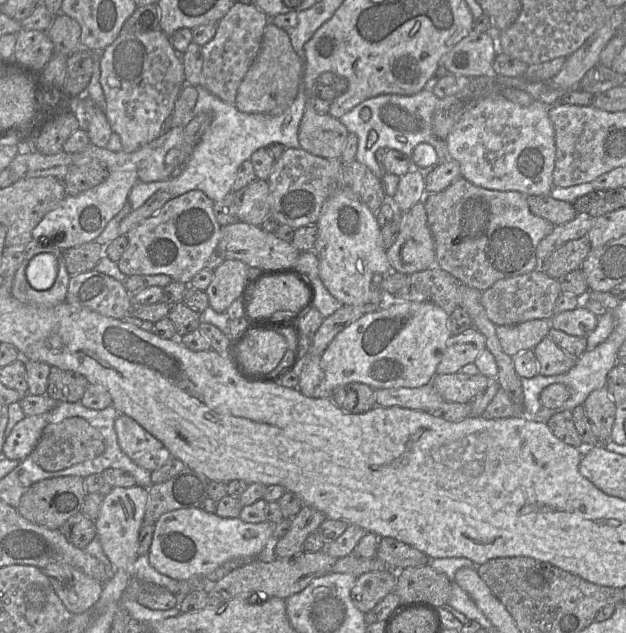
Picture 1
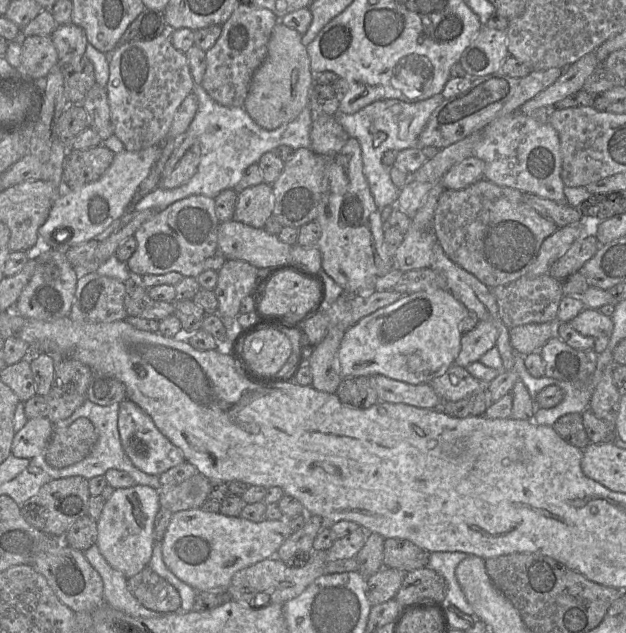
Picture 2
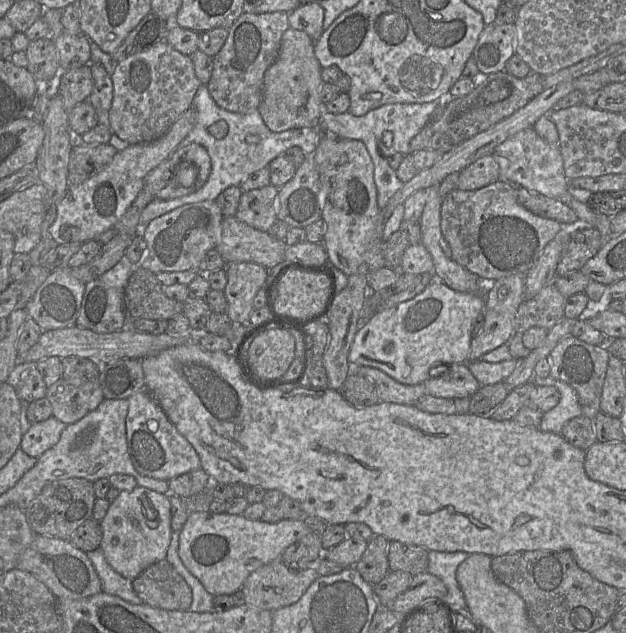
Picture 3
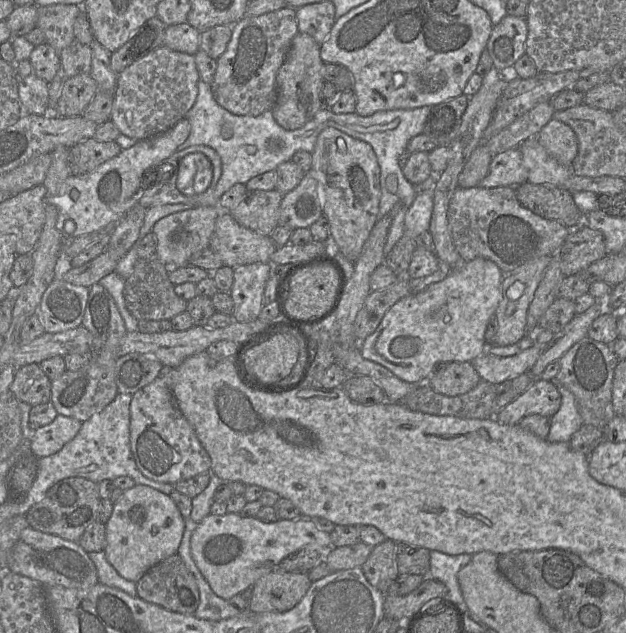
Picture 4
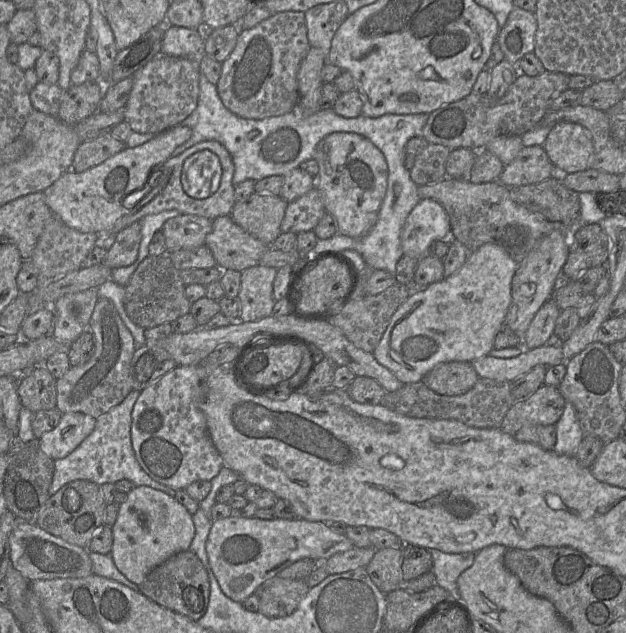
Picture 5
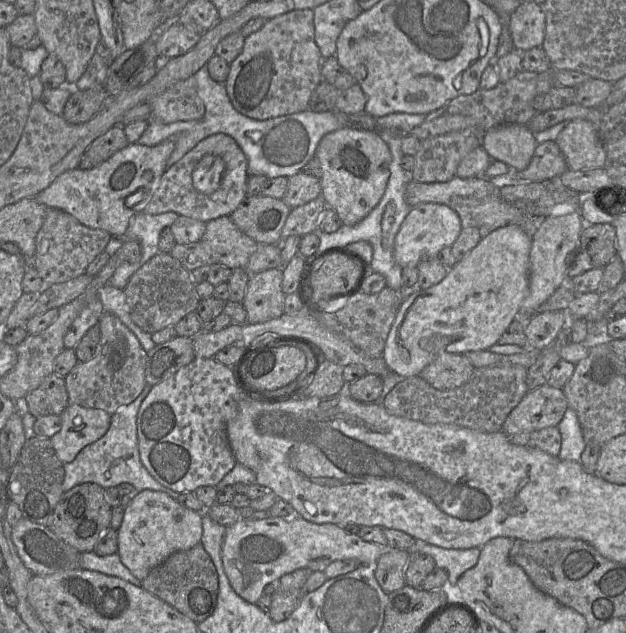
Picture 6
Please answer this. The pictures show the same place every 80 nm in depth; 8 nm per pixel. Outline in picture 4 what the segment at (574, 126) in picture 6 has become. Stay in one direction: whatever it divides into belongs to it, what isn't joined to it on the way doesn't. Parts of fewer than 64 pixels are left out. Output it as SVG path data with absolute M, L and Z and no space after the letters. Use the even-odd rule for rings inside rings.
M551 119L537 135L538 142L564 167L570 167L578 152L577 137L566 124Z

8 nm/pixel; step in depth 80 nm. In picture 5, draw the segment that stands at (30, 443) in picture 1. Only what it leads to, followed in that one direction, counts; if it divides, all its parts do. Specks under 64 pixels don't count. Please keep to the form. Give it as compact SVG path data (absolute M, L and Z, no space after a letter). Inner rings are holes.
M80 412L61 414L59 424L38 438L40 447L53 460L65 458L93 432L95 424L96 418Z

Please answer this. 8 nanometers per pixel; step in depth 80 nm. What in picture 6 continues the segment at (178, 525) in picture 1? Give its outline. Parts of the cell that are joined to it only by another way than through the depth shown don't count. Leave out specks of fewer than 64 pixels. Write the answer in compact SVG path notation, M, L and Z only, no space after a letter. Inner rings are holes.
M300 516L240 519L227 526L221 557L225 574L233 590L255 604L266 585L300 568L324 571L337 560L356 559L362 565L374 565L391 548L366 542L357 534L332 523L316 524Z

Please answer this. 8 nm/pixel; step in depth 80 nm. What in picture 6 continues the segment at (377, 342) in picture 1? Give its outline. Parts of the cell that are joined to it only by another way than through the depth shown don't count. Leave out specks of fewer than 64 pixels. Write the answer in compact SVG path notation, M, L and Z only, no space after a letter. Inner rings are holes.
M507 225L505 227L498 228L487 236L484 236L482 240L460 262L449 268L447 275L442 281L426 289L414 292L408 298L404 299L388 333L381 356L388 369L404 378L417 376L425 366L442 353L449 352L464 354L470 351L488 350L490 347L498 343L499 338L507 330L509 325L515 319L520 318L520 308L522 302L529 292L529 258L531 243L531 235L519 226Z

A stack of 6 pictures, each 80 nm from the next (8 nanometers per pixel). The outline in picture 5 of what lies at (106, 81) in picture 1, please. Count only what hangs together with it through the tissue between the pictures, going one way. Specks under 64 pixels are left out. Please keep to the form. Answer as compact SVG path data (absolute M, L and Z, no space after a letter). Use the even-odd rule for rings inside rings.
M159 53L132 76L133 87L123 108L123 122L135 133L158 135L179 125L197 107L200 76L197 59Z

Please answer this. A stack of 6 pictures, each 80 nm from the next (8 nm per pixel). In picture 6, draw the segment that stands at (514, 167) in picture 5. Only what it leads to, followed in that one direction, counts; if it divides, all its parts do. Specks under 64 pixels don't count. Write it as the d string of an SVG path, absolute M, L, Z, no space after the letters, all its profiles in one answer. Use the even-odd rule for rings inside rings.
M555 141L538 144L528 167L513 172L517 182L542 182L558 178L566 172L567 165Z

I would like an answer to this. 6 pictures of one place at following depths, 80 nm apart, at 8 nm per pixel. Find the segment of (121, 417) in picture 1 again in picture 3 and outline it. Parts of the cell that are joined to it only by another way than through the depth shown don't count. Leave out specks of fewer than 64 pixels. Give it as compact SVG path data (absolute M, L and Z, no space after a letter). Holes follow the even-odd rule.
M139 391L128 399L126 438L128 453L135 469L142 475L169 481L184 473L202 469L193 445L177 430L159 403L147 391Z

